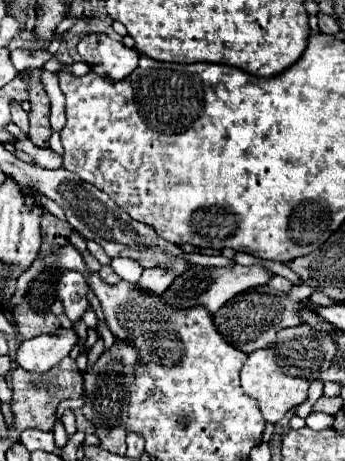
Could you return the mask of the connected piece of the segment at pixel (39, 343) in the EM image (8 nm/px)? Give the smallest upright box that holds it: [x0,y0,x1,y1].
[17,328,79,372]

